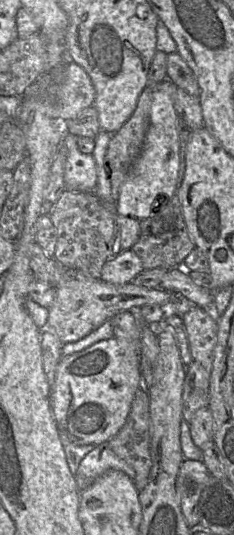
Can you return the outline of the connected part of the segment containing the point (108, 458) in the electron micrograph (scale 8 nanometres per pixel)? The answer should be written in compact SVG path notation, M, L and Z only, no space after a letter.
M106 444L95 446L81 461L74 475L77 488L85 491L94 481L108 470L119 470L135 479L134 469L119 458Z

